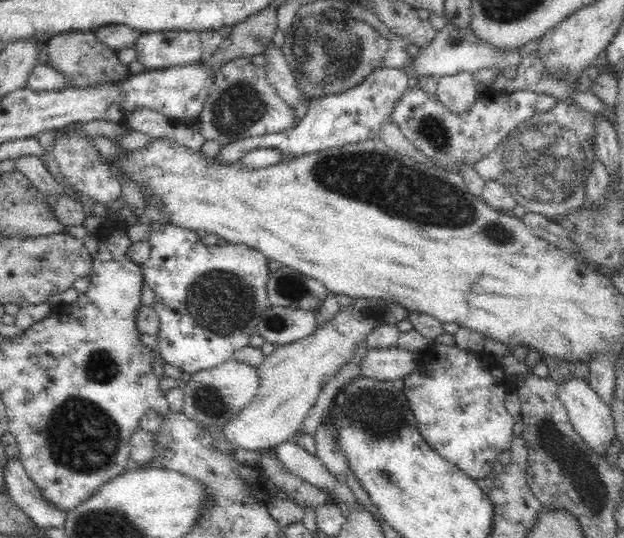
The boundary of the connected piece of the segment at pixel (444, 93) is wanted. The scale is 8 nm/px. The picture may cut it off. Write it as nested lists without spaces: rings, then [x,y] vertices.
[[[468,72],[440,76],[435,94],[451,111],[462,113],[473,104],[478,95],[475,91],[476,82],[473,73]]]

